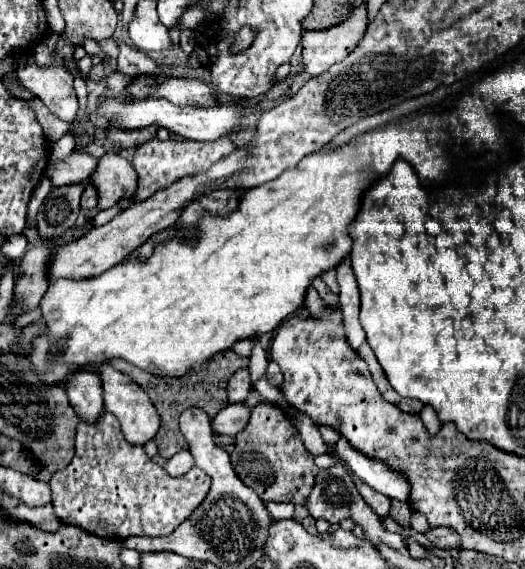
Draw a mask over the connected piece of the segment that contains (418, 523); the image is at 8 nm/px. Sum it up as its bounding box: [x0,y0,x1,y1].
[410,511,429,535]

